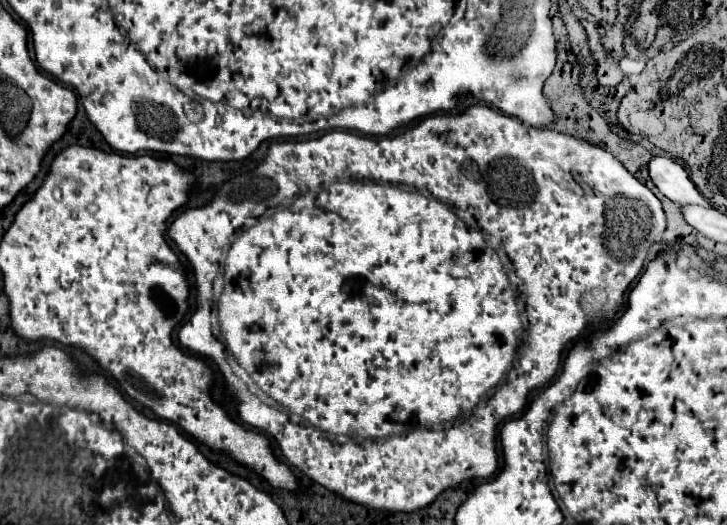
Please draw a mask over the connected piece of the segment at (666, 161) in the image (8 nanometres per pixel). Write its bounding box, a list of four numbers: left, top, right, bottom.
[649,156,711,206]

